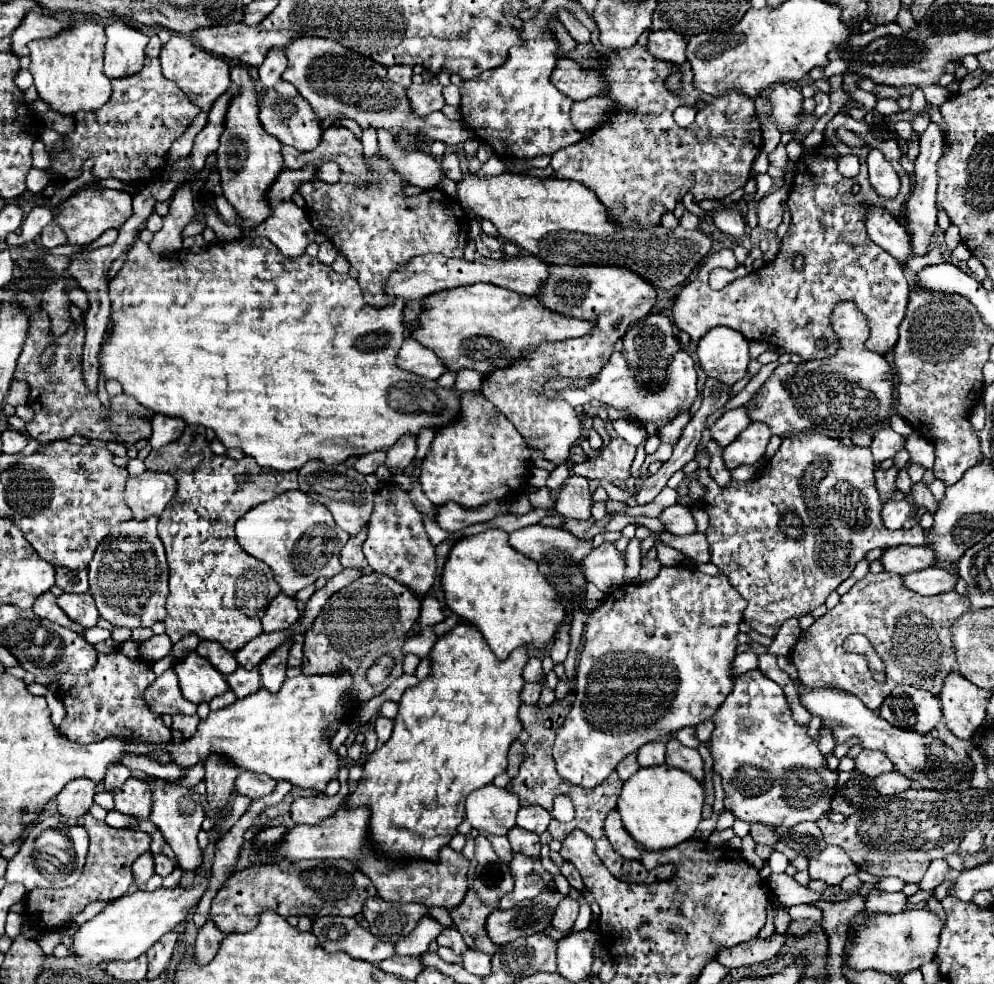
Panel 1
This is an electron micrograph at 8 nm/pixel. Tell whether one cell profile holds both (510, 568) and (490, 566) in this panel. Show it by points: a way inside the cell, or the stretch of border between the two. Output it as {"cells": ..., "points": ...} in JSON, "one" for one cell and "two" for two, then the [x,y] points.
{"cells":"one","points":[[500,561]]}

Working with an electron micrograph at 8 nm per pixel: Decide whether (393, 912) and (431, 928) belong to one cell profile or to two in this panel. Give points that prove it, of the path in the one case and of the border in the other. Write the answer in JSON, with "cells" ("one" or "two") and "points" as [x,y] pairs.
{"cells":"two","points":[[395,944],[401,938],[405,938],[406,935],[409,935],[416,928],[416,925],[420,922],[420,919],[423,919],[423,916],[429,914]]}

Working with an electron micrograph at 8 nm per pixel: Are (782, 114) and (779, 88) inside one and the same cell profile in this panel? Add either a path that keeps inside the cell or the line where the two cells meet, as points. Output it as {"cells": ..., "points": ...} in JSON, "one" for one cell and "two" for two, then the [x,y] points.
{"cells":"one","points":[[781,101]]}

